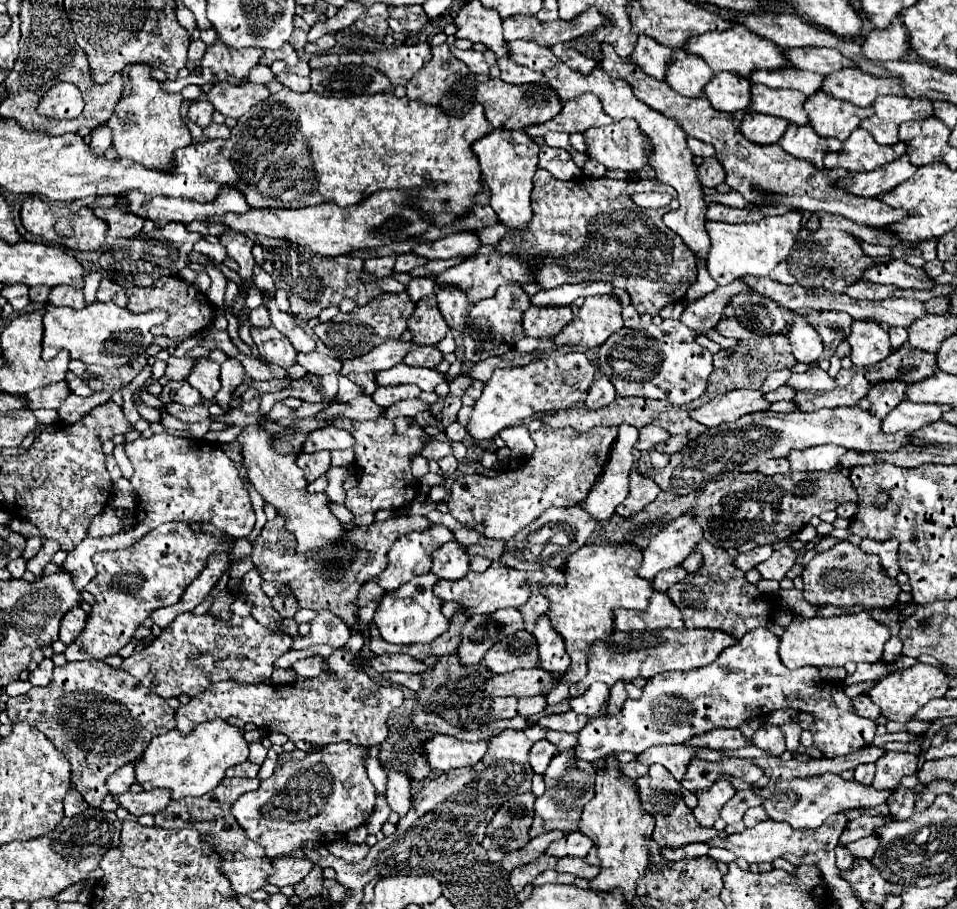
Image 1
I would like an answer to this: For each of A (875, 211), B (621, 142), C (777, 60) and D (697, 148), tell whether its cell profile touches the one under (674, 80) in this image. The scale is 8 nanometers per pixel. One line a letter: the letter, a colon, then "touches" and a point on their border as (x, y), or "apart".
A: touches (680, 93)
B: apart
C: touches (698, 56)
D: apart

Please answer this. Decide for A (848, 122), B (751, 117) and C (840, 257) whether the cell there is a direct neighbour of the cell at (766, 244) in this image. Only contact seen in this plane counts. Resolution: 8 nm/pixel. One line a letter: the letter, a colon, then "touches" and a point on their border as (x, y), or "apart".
A: apart
B: apart
C: touches (782, 259)

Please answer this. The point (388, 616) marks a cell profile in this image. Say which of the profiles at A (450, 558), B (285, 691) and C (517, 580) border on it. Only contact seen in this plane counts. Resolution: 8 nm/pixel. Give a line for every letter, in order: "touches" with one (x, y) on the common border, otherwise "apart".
A: touches (434, 575)
B: apart
C: touches (434, 593)

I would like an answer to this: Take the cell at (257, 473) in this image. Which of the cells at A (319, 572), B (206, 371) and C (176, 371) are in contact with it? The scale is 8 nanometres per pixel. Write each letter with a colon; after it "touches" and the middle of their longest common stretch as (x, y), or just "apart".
A: touches (295, 538)
B: apart
C: apart

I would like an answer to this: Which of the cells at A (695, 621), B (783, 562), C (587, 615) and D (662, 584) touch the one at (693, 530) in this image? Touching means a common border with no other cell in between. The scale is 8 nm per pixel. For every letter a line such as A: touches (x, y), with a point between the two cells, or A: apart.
A: touches (697, 542)
B: apart
C: touches (638, 569)
D: touches (664, 569)

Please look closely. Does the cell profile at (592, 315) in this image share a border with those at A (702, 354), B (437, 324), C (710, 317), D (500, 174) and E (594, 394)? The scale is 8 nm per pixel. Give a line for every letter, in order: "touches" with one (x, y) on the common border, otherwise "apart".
A: touches (608, 337)
B: apart
C: apart
D: apart
E: apart

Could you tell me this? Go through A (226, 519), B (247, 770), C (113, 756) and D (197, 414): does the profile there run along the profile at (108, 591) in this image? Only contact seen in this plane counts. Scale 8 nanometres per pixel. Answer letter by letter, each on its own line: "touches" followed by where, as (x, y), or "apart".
A: touches (128, 545)
B: apart
C: touches (85, 660)
D: apart

